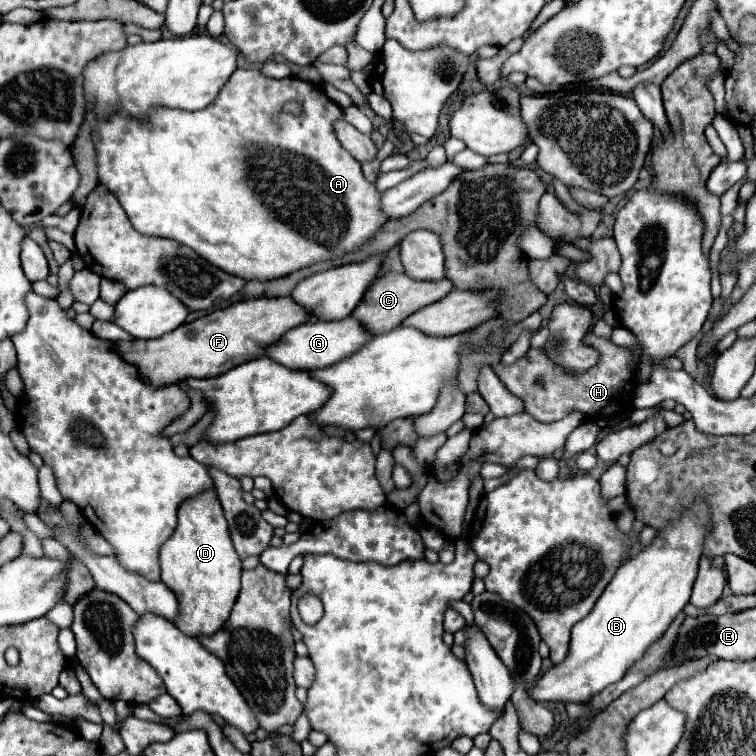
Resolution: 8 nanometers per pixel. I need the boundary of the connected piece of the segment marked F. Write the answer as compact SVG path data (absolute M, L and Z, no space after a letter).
M291 296L251 298L235 302L223 310L215 310L195 322L181 324L173 332L155 340L115 342L117 352L135 364L145 380L157 386L177 384L181 378L213 378L231 368L265 356L267 346L281 340L285 332L309 322L309 310L293 302Z

